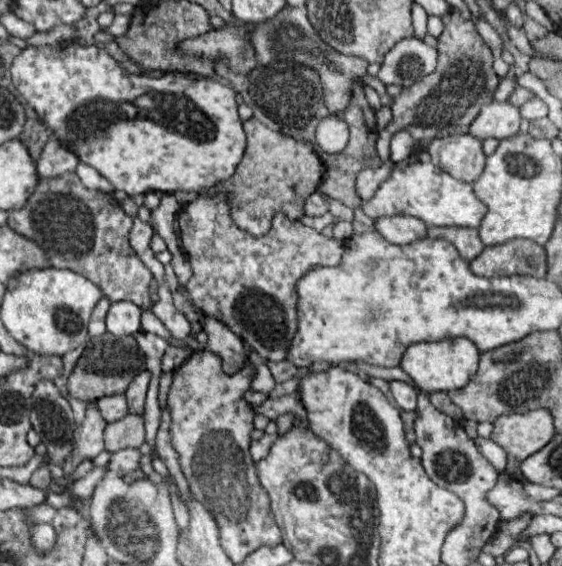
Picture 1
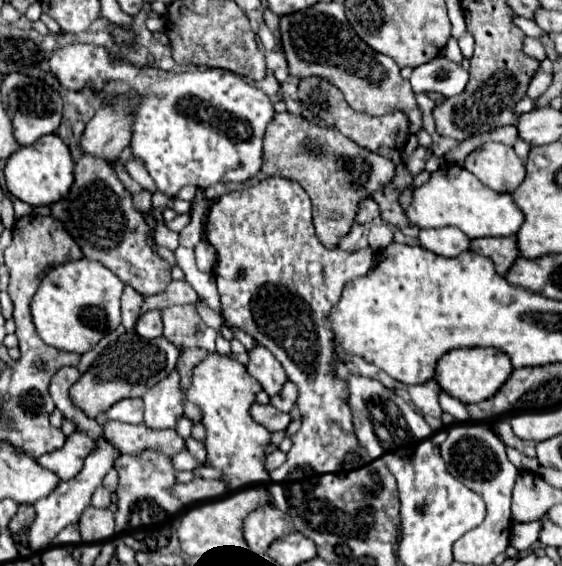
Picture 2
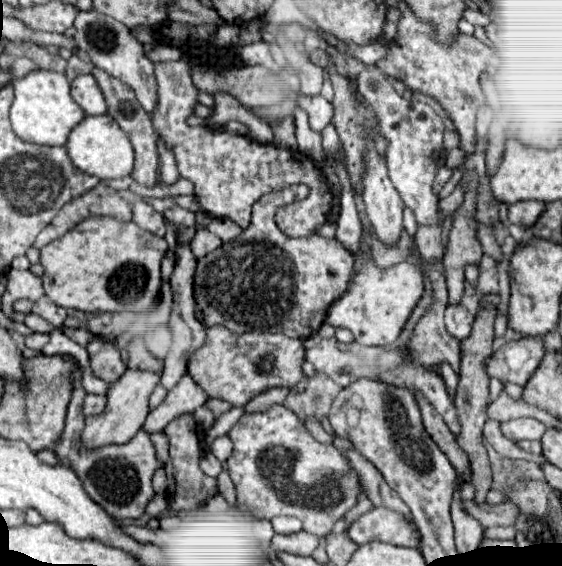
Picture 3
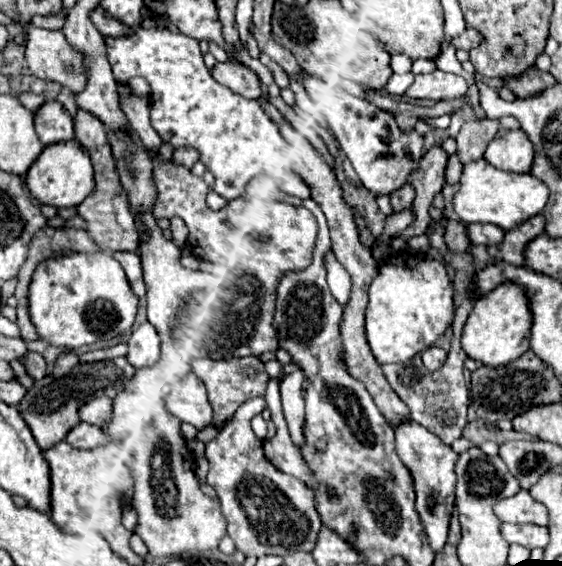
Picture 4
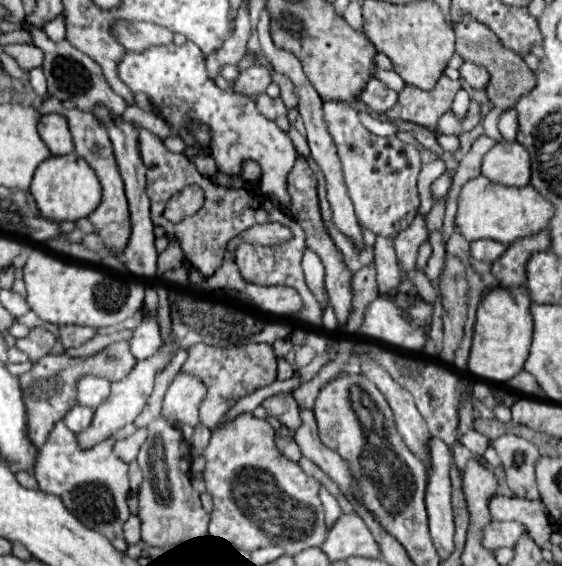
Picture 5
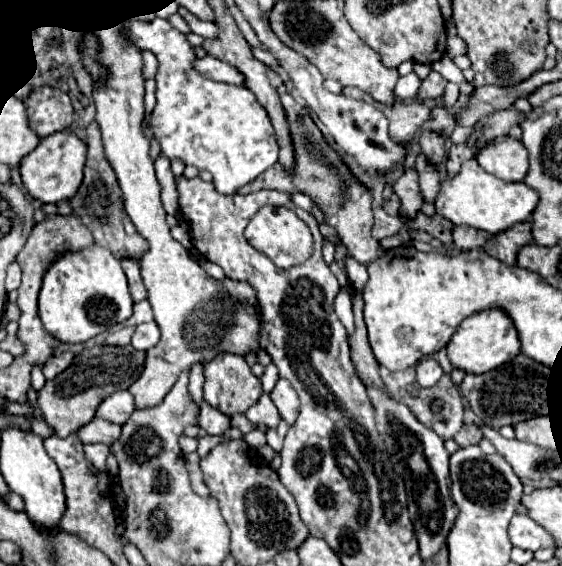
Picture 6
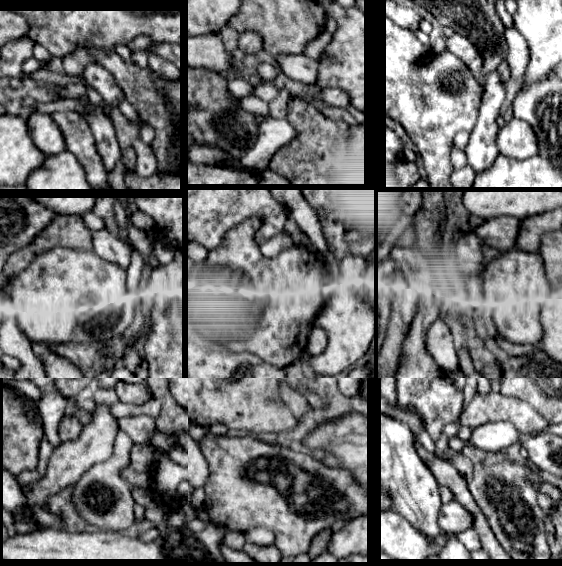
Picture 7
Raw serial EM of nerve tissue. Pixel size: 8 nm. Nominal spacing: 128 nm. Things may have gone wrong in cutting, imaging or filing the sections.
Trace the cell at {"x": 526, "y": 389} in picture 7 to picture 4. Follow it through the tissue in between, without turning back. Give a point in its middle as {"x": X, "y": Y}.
{"x": 557, "y": 424}

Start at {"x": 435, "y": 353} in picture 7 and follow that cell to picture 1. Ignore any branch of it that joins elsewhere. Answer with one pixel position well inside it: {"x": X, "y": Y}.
{"x": 406, "y": 396}

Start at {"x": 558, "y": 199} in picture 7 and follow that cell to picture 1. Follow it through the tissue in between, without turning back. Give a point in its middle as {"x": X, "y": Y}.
{"x": 417, "y": 188}

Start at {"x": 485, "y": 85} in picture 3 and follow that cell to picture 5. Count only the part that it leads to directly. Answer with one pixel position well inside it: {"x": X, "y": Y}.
{"x": 461, "y": 104}

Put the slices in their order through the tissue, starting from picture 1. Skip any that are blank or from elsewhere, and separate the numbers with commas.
1, 2, 6, 4, 5, 3, 7

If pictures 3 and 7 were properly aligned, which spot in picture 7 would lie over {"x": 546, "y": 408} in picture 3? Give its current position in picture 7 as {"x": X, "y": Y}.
{"x": 529, "y": 414}

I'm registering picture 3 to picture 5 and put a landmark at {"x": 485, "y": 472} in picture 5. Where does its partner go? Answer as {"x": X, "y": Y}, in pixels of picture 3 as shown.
{"x": 504, "y": 454}

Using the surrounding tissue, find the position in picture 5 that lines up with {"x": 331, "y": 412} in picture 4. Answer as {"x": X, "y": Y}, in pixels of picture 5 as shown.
{"x": 334, "y": 400}

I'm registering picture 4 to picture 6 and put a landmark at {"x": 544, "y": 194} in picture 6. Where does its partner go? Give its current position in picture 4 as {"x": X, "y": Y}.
{"x": 547, "y": 189}

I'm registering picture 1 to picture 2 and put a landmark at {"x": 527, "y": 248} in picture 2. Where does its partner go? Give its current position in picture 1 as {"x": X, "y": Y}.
{"x": 496, "y": 233}

